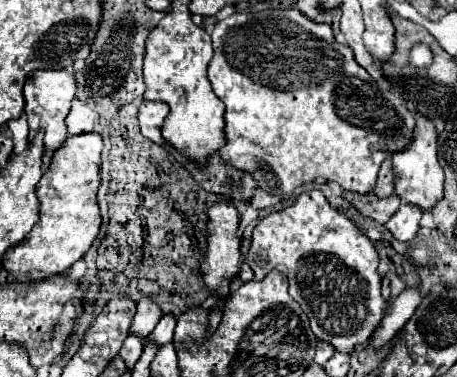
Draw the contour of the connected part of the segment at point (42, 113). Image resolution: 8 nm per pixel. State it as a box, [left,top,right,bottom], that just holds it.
[24,70,76,154]

